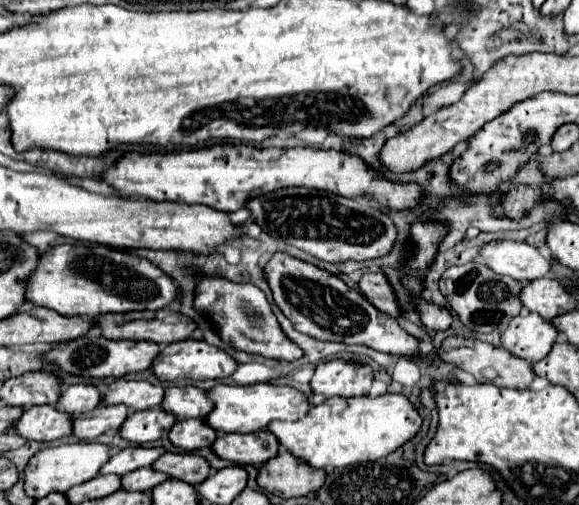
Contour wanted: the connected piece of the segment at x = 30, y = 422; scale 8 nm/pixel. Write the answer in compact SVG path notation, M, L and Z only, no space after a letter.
M33 406L17 422L17 432L29 440L57 440L73 434L73 414L59 412L55 406Z

